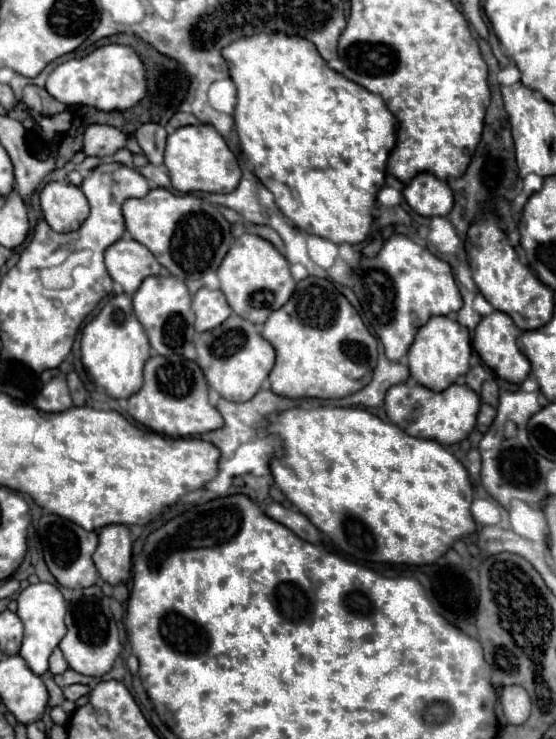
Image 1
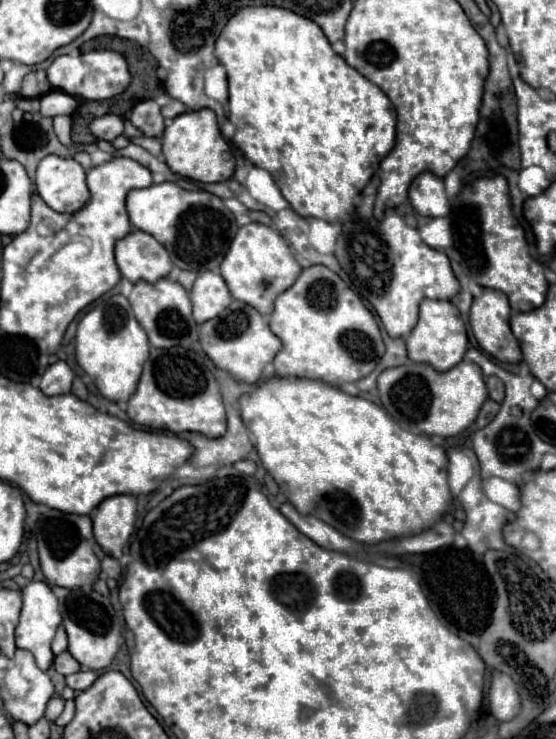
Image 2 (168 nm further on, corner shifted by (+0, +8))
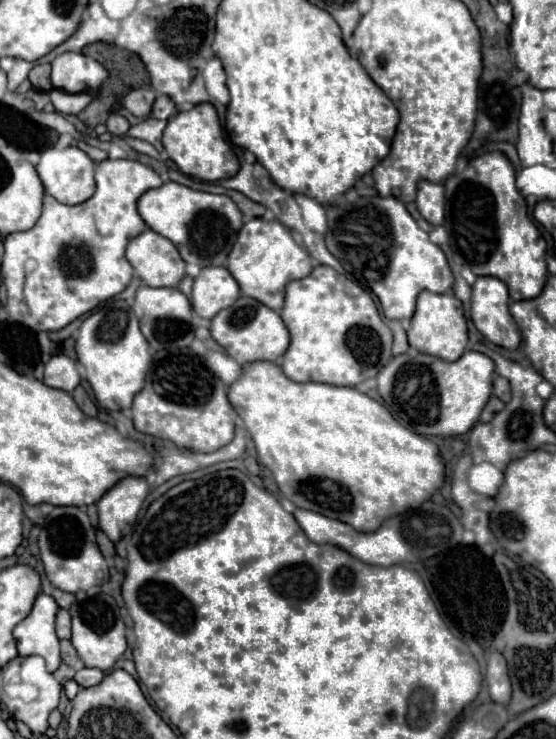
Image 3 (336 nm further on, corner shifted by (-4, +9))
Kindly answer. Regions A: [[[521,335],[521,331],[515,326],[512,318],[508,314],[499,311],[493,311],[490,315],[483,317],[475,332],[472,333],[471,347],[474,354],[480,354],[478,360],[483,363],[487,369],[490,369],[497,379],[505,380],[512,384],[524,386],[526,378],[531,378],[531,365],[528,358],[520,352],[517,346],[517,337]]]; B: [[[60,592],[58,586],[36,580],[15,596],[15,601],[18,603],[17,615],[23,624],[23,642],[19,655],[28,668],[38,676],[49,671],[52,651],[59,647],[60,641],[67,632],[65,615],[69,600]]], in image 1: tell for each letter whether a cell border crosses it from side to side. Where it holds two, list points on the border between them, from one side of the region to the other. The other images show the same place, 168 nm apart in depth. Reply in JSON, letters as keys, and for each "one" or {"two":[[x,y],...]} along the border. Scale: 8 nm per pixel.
{"A":"one","B":"one"}

